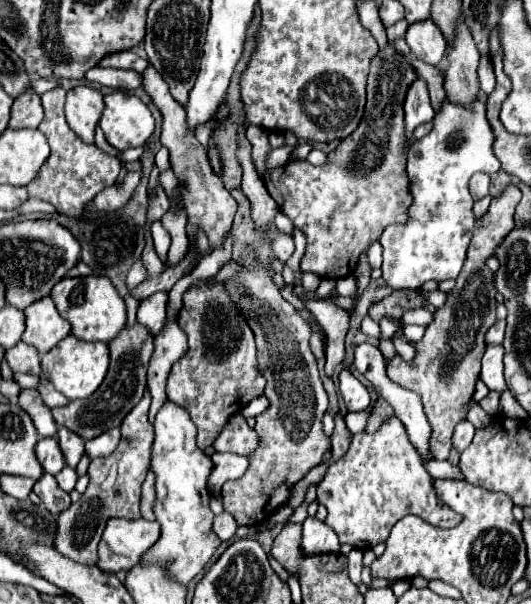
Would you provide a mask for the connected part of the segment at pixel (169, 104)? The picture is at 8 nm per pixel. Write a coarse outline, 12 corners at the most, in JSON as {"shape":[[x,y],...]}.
{"shape":[[153,65],[143,89],[163,113],[161,143],[183,183],[187,237],[201,229],[211,255],[237,203],[207,149],[187,135],[185,109]]}

